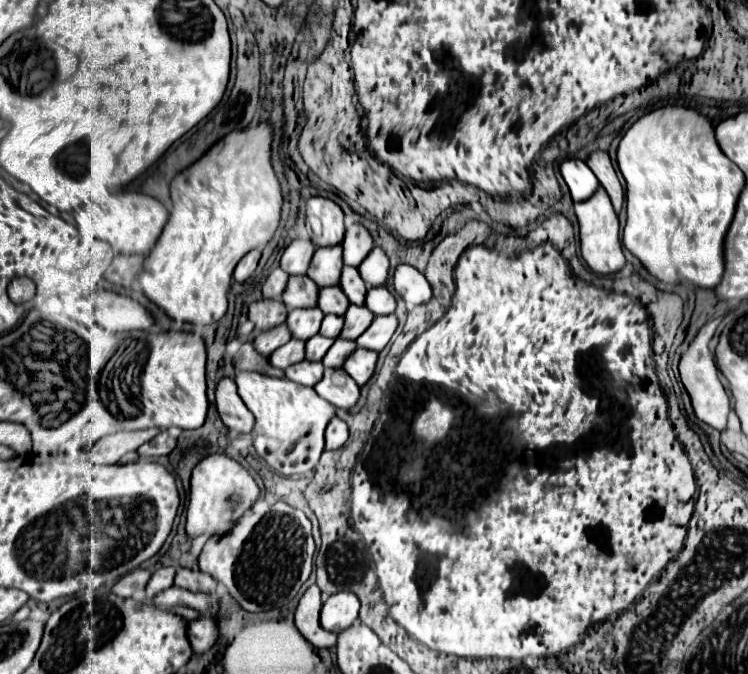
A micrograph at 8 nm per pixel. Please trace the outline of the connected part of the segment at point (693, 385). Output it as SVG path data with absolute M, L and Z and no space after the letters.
M712 319L710 323L706 323L700 333L696 335L696 339L690 343L688 351L682 355L680 359L680 379L692 399L692 407L694 407L694 413L700 421L704 421L706 425L714 427L716 431L724 431L726 429L726 423L728 423L728 413L730 413L730 399L720 383L720 377L718 377L718 367L710 355L710 349L708 349L708 343L718 327L720 319Z

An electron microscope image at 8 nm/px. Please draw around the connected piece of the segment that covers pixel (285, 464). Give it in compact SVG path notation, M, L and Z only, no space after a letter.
M236 373L236 385L238 395L256 419L252 437L258 457L280 475L300 475L314 469L324 451L324 429L334 417L334 407L312 387L302 387L286 377L274 379L260 373Z

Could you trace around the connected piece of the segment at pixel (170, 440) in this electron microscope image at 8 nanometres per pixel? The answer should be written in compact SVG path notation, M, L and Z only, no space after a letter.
M160 431L152 441L138 447L140 457L160 457L168 455L176 447L176 439L168 435L168 431Z

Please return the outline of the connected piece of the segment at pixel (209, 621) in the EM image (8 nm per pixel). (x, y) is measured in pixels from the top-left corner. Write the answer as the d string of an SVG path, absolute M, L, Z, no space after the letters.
M198 617L198 619L188 621L186 623L186 637L196 653L208 651L216 643L216 637L218 637L214 617Z

